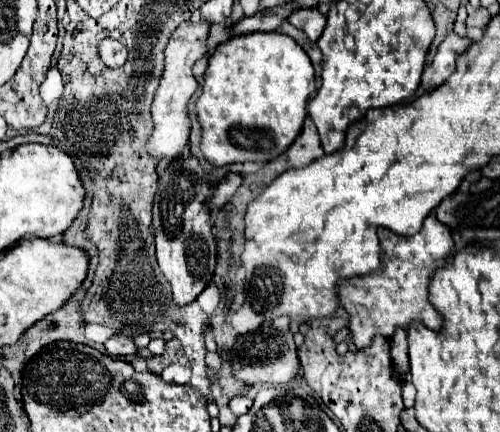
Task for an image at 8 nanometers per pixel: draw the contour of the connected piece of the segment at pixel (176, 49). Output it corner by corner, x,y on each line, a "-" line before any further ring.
202,19
184,21
174,31
174,35
170,37
170,43
166,47
166,67
164,67
160,87
158,87
154,103
152,103
154,131
150,135
150,141
146,143
146,149
156,157
156,161
170,163
188,145
188,135
190,135
188,101
194,95
194,91
198,89
198,81
192,73
192,67
198,59
202,59
208,53
208,47
206,47
208,29
210,29
210,25
206,25
206,21
202,21

